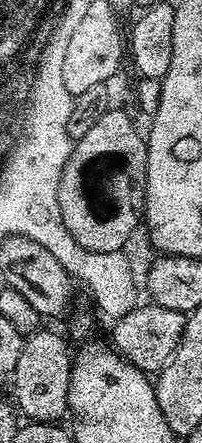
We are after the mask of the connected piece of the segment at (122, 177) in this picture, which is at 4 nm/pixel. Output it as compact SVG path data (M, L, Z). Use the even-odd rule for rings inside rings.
M107 108L102 111L102 115L96 120L96 124L92 124L92 128L88 128L88 132L84 132L82 138L77 139L73 143L73 150L70 158L64 164L63 174L60 176L60 188L58 189L58 203L60 204L60 213L64 220L64 227L71 233L72 239L82 249L90 250L92 253L116 252L117 250L125 251L127 249L126 241L134 234L134 229L139 229L140 219L144 214L146 205L146 138L140 131L134 127L134 122L122 110L113 110Z

